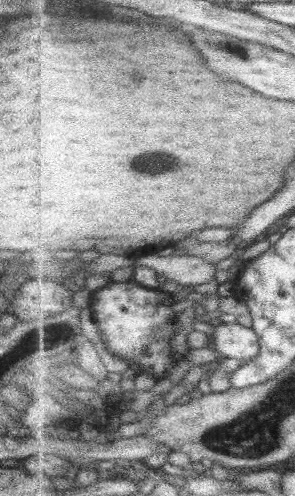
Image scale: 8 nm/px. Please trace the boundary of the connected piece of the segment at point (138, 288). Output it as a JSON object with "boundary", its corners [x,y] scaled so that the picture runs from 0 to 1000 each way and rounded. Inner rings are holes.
{"boundary":[[[437,563],[424,569],[369,573],[363,579],[322,589],[298,613],[312,617],[302,625],[336,657],[336,671],[353,692],[390,718],[400,716],[434,734],[471,736],[492,748],[488,752],[512,752],[512,756],[549,760],[549,768],[566,770],[566,760],[580,760],[586,748],[607,740],[607,720],[586,708],[593,673],[566,669],[566,677],[559,677],[559,673],[539,673],[539,667],[586,657],[597,649],[607,655],[607,629],[586,623],[586,615],[593,615],[586,591],[556,589],[539,581],[492,579],[461,565]]]}

